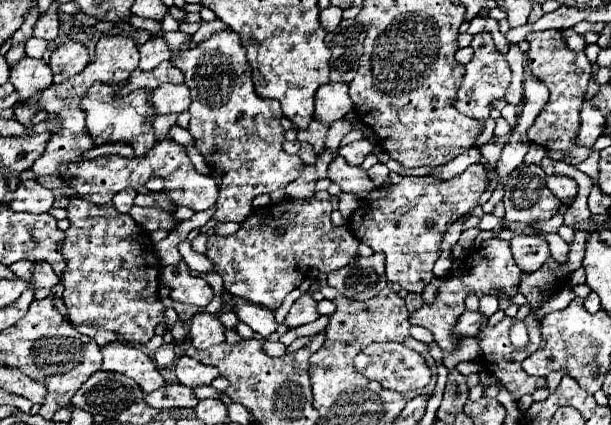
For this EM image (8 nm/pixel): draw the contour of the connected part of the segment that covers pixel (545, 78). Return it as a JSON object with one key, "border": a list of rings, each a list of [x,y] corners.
{"border":[[[548,29],[542,33],[528,33],[526,41],[530,43],[528,69],[550,91],[550,101],[542,107],[534,125],[528,129],[528,139],[536,145],[542,145],[544,149],[564,151],[566,163],[572,163],[572,165],[582,163],[582,159],[586,159],[590,155],[590,149],[578,147],[574,141],[576,141],[576,133],[580,129],[580,109],[582,109],[584,95],[588,89],[588,79],[592,73],[592,67],[586,59],[586,53],[584,51],[578,51],[578,53],[570,51],[562,33],[554,31],[554,29]]]}

